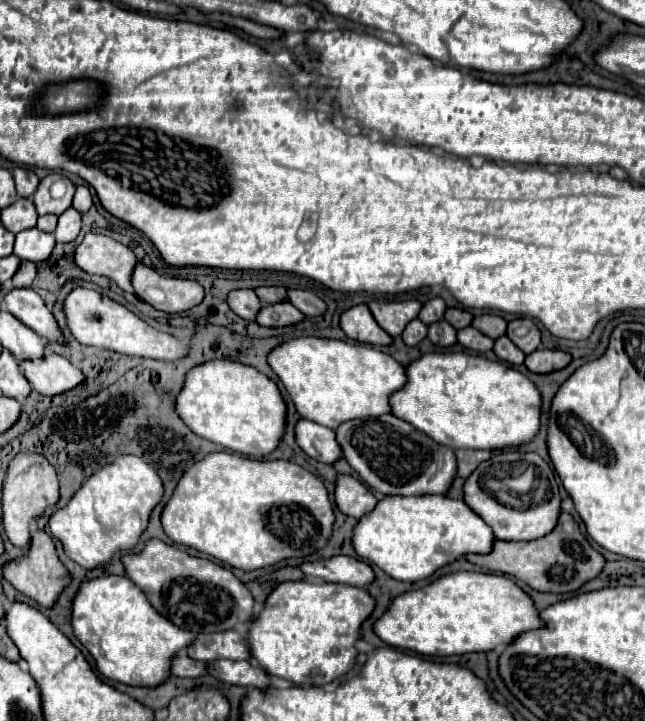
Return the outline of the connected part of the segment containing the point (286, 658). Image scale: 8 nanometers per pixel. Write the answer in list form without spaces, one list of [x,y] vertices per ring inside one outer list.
[[[311,581],[277,583],[265,599],[263,613],[249,623],[247,643],[251,659],[269,675],[287,679],[295,685],[331,683],[351,669],[357,655],[355,641],[359,639],[359,627],[363,619],[371,615],[373,607],[375,599],[359,587]]]

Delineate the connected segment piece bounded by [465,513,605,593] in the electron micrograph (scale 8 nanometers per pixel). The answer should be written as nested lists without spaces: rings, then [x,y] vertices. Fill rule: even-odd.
[[[561,513],[555,529],[545,537],[533,541],[495,541],[491,553],[465,555],[465,559],[491,573],[505,573],[517,577],[519,581],[527,583],[537,591],[551,591],[551,593],[569,593],[579,589],[585,581],[597,577],[605,563],[605,559],[581,535],[579,525],[569,513]]]

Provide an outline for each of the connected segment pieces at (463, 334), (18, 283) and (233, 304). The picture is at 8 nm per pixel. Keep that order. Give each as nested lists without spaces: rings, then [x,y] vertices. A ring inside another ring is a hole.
[[[465,327],[465,329],[459,329],[457,331],[457,341],[467,347],[467,349],[473,349],[473,351],[479,351],[479,353],[485,353],[493,347],[493,339],[489,339],[487,335],[483,335],[481,331],[473,329],[473,327]]]
[[[23,259],[21,265],[19,265],[19,269],[17,269],[17,273],[13,275],[13,287],[29,287],[33,283],[35,275],[37,275],[35,263]]]
[[[235,289],[227,295],[227,303],[231,311],[235,311],[239,317],[253,321],[257,315],[257,309],[261,309],[261,301],[253,293],[253,289]]]

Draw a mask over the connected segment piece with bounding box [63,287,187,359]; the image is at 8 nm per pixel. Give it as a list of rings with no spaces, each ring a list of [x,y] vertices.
[[[73,287],[67,299],[63,301],[63,313],[65,313],[69,335],[87,347],[101,347],[107,351],[139,355],[149,359],[177,359],[187,353],[187,345],[183,341],[167,333],[155,331],[143,319],[139,319],[133,311],[129,311],[127,307],[123,307],[121,303],[113,301],[107,295],[97,293],[95,289]]]

